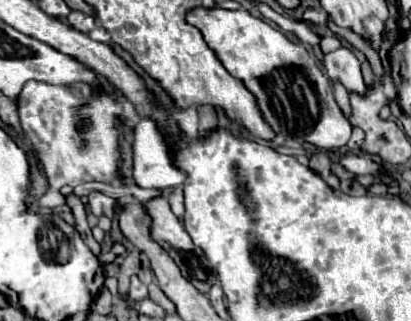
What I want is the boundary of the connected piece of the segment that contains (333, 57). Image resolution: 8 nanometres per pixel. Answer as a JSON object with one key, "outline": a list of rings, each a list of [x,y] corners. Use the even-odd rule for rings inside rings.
{"outline":[[[338,48],[324,56],[324,68],[328,76],[340,82],[348,92],[366,96],[366,84],[362,80],[360,62],[348,48]]]}

